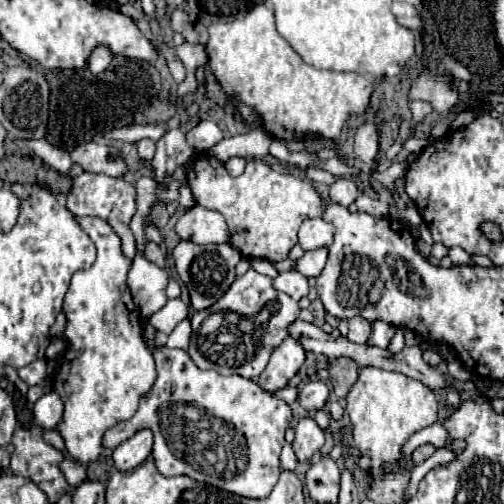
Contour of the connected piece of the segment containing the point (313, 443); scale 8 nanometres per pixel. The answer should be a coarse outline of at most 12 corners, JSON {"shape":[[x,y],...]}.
{"shape":[[307,416],[297,422],[293,450],[311,460],[325,442],[325,430]]}

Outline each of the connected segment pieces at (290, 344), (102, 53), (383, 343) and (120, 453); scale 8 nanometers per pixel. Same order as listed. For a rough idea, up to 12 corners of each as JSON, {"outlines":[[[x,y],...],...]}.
{"outlines":[[[287,336],[271,354],[259,386],[287,386],[305,362],[305,348]],[[99,46],[89,56],[89,70],[103,72],[113,60],[107,46]],[[373,322],[367,344],[386,349],[396,327]],[[135,432],[111,456],[125,472],[143,464],[151,454],[153,432]]]}

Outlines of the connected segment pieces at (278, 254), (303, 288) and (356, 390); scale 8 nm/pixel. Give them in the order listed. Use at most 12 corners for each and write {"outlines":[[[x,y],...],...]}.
{"outlines":[[[211,152],[187,166],[199,206],[225,216],[247,260],[285,260],[323,214],[309,180]],[[281,272],[273,286],[293,300],[309,294],[299,272]],[[363,368],[347,394],[365,474],[437,422],[437,398],[399,372]]]}

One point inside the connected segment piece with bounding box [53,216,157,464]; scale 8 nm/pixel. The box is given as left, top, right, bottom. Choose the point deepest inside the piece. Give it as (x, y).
(107, 368)

